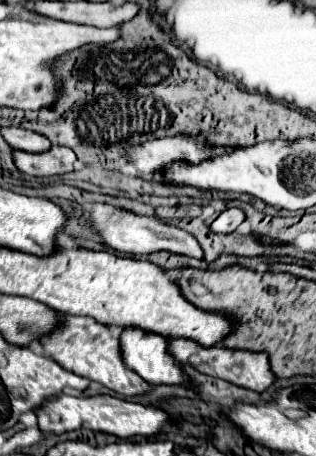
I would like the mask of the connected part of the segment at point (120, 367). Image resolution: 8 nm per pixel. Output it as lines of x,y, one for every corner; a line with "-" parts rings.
66,317
70,319
70,327
62,327
62,331
54,331
50,339
42,339
44,351
54,357
62,367
68,371
74,371
76,375
82,375
90,381
98,381
104,387
132,397
132,395
144,395
152,389
150,383
146,383
138,373
128,369
122,361
122,349
120,341
114,337
114,333
108,327
102,327
98,321
90,317

